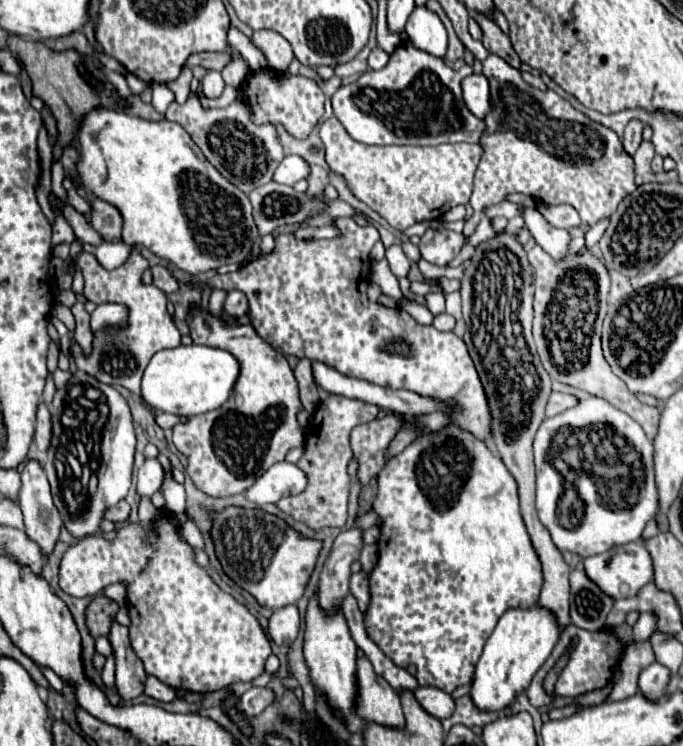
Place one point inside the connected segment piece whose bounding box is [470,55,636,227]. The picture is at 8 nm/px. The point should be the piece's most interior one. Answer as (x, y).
(535, 142)

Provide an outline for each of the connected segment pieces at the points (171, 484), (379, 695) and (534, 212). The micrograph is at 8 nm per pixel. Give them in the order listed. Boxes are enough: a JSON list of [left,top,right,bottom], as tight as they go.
[[164,475,186,513],[356,657,406,729],[524,209,572,259]]

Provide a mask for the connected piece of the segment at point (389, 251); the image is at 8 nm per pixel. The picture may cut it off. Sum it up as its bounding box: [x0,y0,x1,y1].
[386,245,410,277]

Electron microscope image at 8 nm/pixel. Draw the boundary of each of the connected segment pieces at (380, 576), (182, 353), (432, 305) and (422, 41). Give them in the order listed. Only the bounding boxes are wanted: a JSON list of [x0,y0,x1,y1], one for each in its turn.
[[364,425,542,693],[142,345,240,415],[426,293,446,315],[406,7,448,59]]

